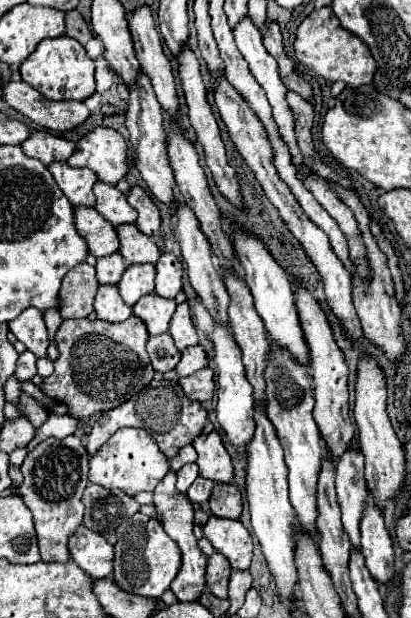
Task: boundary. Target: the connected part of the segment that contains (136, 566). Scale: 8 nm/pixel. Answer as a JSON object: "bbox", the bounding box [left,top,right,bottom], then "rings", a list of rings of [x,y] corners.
{"bbox":[114,513,178,599],"rings":[[[136,513],[128,519],[128,523],[120,525],[116,529],[116,537],[118,543],[114,545],[114,583],[128,593],[160,599],[160,595],[170,587],[172,579],[178,573],[178,545],[164,533],[162,525],[156,519],[144,513]]]}

